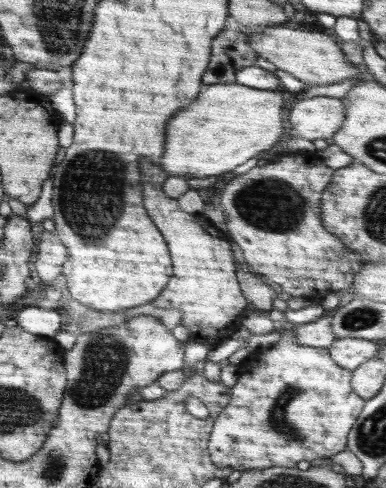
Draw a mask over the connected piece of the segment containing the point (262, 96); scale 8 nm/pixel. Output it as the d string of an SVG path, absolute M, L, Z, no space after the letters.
M236 82L208 86L192 108L172 116L172 124L168 124L168 152L164 152L160 166L170 176L203 178L230 172L281 138L282 106L284 98L278 90L260 90Z

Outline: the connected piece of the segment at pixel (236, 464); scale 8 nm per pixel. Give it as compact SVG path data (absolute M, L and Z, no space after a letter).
M287 326L285 329L277 333L276 342L263 352L259 364L252 367L247 372L247 362L244 363L241 374L238 374L238 381L232 387L232 404L228 404L228 408L224 407L224 416L220 416L220 420L216 421L216 432L212 433L212 456L216 456L216 465L220 468L230 467L233 470L244 472L250 469L263 469L272 467L296 467L300 460L316 460L316 458L330 458L338 455L340 451L347 448L347 436L351 432L351 428L355 426L356 419L362 414L366 401L353 388L354 372L342 368L336 364L331 353L326 348L306 347L299 344L295 340L295 333L292 328Z

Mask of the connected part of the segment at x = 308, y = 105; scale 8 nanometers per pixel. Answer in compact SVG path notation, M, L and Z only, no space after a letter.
M316 96L296 102L288 122L294 136L314 141L333 138L332 134L343 126L346 118L347 108L340 98Z

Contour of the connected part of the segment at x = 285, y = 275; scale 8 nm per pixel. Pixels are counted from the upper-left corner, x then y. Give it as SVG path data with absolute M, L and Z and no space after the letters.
M304 151L262 166L256 164L220 189L226 228L244 253L246 265L273 287L317 302L331 292L292 292L296 280L306 280L312 290L344 290L352 286L356 272L362 268L359 254L350 252L344 242L326 232L318 218L320 200L332 174L334 170L318 154Z

